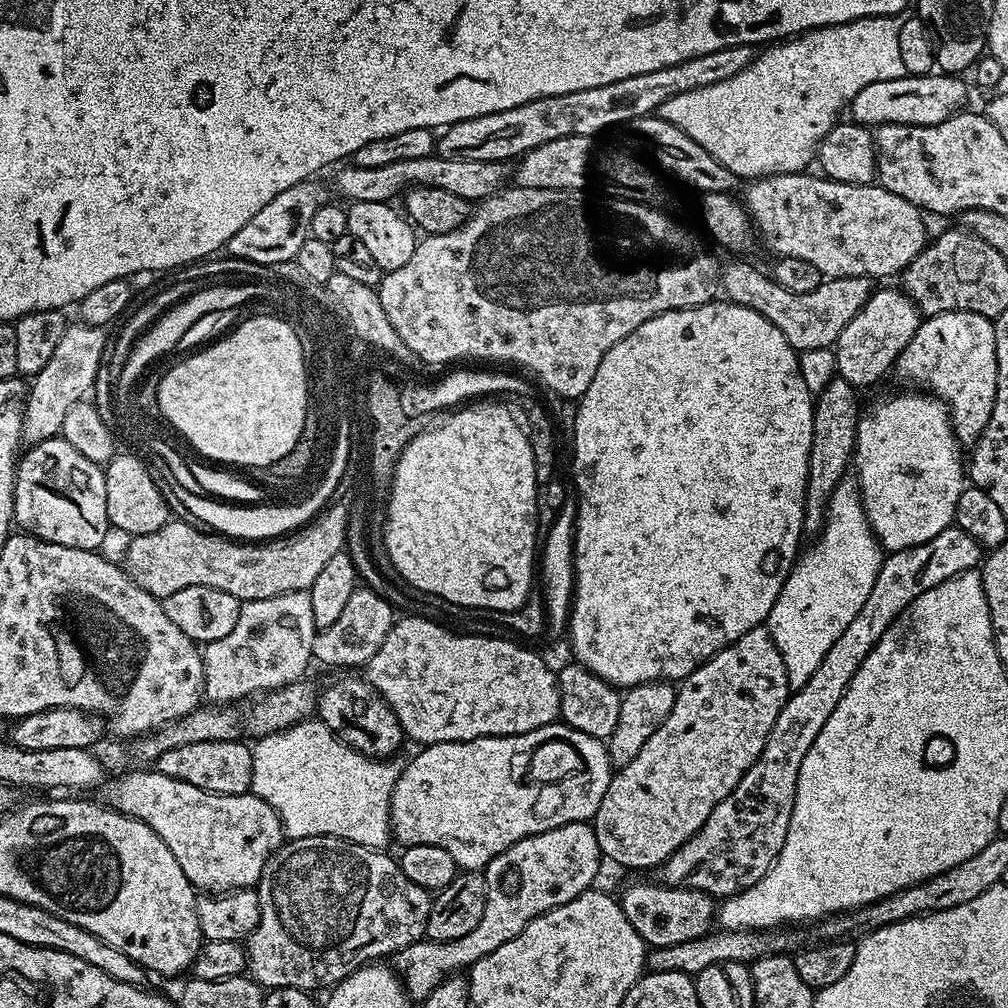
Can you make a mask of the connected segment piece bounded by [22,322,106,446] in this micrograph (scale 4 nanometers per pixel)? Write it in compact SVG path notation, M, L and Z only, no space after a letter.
M81 322L69 323L68 329L62 334L58 346L54 349L50 362L42 366L37 376L31 377L30 387L26 392L28 401L22 404L22 440L25 445L41 444L44 440L59 437L62 422L66 419L70 406L85 399L93 391L98 366L102 362L105 335L103 327Z

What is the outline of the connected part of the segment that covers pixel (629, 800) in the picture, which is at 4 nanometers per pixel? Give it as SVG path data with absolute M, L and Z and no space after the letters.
M764 626L742 634L742 638L738 638L730 646L726 646L721 652L711 656L702 666L695 668L687 678L679 681L674 698L674 710L670 710L666 722L662 722L662 726L658 726L658 730L654 730L654 734L650 734L650 742L646 742L646 746L642 746L642 750L638 750L638 758L634 758L634 762L630 762L613 775L610 786L606 790L606 798L602 798L602 806L598 806L594 817L594 827L601 857L608 859L609 856L614 863L621 864L624 868L656 870L661 864L665 864L702 827L706 818L710 818L714 806L718 806L718 802L725 800L734 790L734 786L738 786L742 774L746 774L746 770L750 770L750 766L754 766L758 754L762 754L762 750L766 746L770 726L774 726L774 718L778 718L778 710L782 710L789 695L786 662L782 662L782 654L778 654L778 646L774 646L774 638Z

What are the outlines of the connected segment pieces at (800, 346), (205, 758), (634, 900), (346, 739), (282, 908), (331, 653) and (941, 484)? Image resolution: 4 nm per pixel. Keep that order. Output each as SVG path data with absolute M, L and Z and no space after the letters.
M736 260L733 264L723 265L719 291L738 306L758 310L762 318L782 330L782 338L786 338L797 353L802 353L835 345L838 334L846 330L850 318L854 318L854 314L858 314L858 310L862 310L872 297L874 280L870 276L824 278L818 290L810 290L810 294L790 294L790 290L782 290L782 286L778 286L767 271L759 272L754 265Z
M240 738L186 742L186 746L174 746L174 750L166 750L166 754L154 761L154 768L166 774L166 778L190 782L190 786L198 786L198 790L203 792L237 796L248 792L252 786L252 748L244 745Z
M648 880L626 885L618 899L626 918L630 918L630 926L638 930L649 949L678 946L678 942L690 942L709 935L718 916L717 901L704 892L693 888L670 888L659 882L651 884Z
M340 674L329 688L320 688L316 701L316 712L322 723L346 746L361 752L372 760L387 760L395 757L400 743L406 737L394 710L374 690L374 686L363 675Z
M311 836L301 840L289 839L281 844L279 850L266 862L266 866L260 875L258 885L260 921L256 929L248 935L246 941L246 951L248 953L247 975L265 990L297 988L312 994L315 993L315 988L331 989L339 984L341 980L346 979L351 972L357 972L364 965L379 961L381 958L391 957L406 946L425 939L426 918L430 918L433 893L426 891L422 886L414 886L414 882L410 882L410 878L406 878L406 874L402 874L399 863L393 857L391 860L387 856L388 854L384 850L367 848L361 844L352 844L349 840L339 840L333 836Z
M358 586L353 590L342 614L330 626L317 631L313 642L315 663L325 664L336 670L360 670L378 654L378 646L386 642L386 634L390 634L394 623L394 610L386 598L374 594L374 590L367 586Z
M912 390L909 396L892 396L889 400L880 400L877 404L872 404L863 409L860 414L860 421L856 423L856 447L854 449L854 479L860 486L860 501L864 507L866 518L870 522L872 532L876 535L876 541L885 553L906 550L907 547L921 546L928 542L930 538L937 537L942 530L954 524L956 518L956 507L958 498L962 495L966 487L966 464L960 461L962 445L956 438L956 431L952 429L952 418L948 415L948 406L942 400L924 390Z

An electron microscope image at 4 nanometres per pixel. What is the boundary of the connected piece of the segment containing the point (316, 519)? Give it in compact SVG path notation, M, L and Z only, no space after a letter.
M332 502L291 534L263 542L245 542L201 530L184 518L172 518L154 534L133 536L122 564L142 590L157 598L186 590L186 586L226 590L226 594L234 594L241 602L278 598L292 591L308 591L322 566L334 554L345 551L349 519L350 508Z

